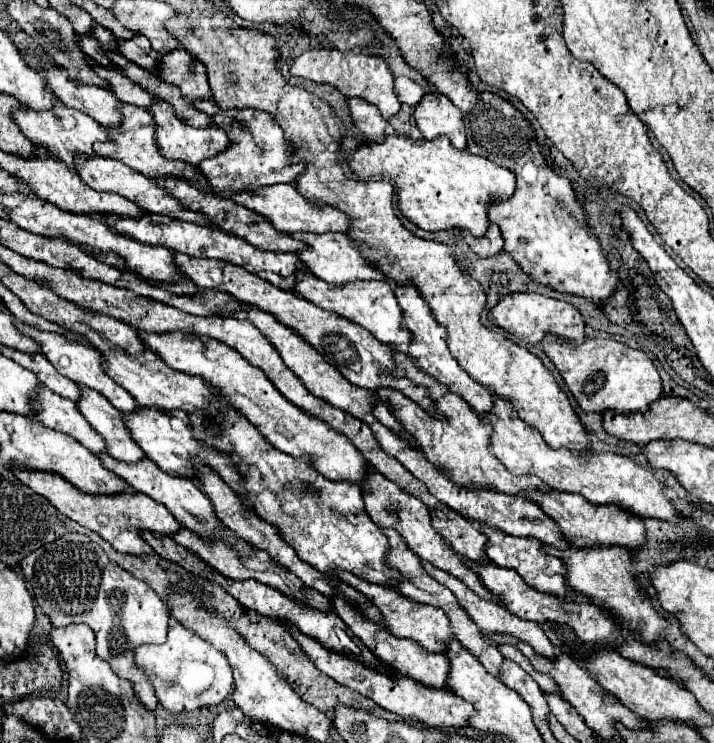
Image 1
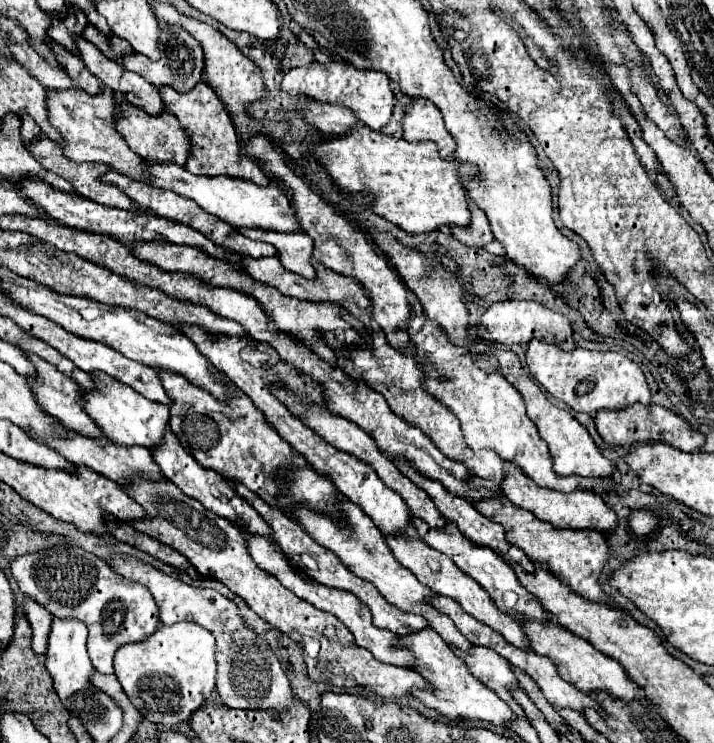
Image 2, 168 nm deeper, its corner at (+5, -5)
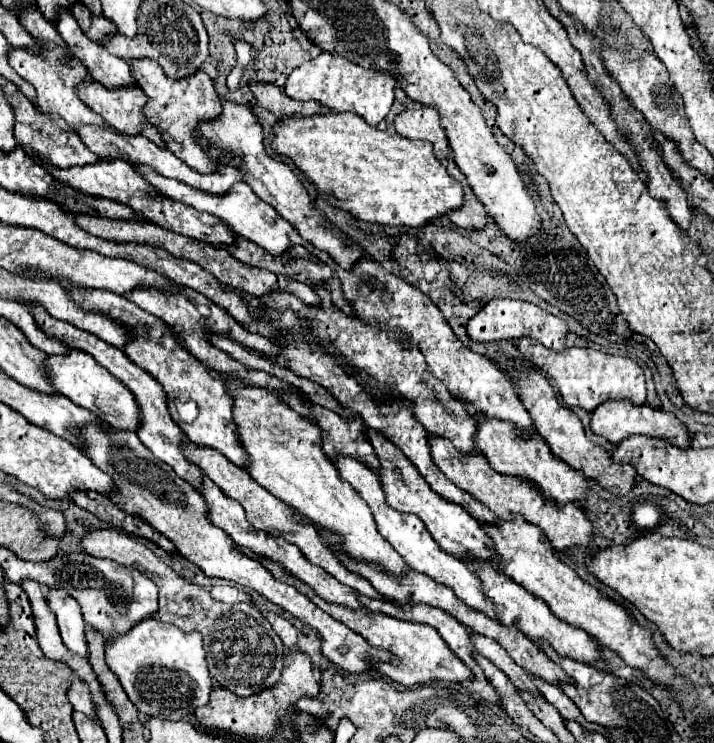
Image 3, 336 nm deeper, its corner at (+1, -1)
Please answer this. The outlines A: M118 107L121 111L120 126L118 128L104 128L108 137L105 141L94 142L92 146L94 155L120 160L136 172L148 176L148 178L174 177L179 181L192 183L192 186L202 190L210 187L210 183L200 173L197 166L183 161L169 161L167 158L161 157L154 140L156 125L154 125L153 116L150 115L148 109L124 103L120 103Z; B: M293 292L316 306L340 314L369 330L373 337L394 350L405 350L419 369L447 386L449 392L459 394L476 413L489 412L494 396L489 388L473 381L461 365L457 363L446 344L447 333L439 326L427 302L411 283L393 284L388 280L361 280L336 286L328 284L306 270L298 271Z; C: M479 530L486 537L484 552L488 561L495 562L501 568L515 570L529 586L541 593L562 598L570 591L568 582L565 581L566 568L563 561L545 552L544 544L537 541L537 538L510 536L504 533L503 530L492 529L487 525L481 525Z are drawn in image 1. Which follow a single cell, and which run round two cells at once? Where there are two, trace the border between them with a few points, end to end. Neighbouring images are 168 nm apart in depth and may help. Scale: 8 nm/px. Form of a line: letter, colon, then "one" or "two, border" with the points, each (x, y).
A: one
B: two, border (394, 284), (394, 296), (402, 314), (400, 324), (410, 334), (406, 350)
C: one

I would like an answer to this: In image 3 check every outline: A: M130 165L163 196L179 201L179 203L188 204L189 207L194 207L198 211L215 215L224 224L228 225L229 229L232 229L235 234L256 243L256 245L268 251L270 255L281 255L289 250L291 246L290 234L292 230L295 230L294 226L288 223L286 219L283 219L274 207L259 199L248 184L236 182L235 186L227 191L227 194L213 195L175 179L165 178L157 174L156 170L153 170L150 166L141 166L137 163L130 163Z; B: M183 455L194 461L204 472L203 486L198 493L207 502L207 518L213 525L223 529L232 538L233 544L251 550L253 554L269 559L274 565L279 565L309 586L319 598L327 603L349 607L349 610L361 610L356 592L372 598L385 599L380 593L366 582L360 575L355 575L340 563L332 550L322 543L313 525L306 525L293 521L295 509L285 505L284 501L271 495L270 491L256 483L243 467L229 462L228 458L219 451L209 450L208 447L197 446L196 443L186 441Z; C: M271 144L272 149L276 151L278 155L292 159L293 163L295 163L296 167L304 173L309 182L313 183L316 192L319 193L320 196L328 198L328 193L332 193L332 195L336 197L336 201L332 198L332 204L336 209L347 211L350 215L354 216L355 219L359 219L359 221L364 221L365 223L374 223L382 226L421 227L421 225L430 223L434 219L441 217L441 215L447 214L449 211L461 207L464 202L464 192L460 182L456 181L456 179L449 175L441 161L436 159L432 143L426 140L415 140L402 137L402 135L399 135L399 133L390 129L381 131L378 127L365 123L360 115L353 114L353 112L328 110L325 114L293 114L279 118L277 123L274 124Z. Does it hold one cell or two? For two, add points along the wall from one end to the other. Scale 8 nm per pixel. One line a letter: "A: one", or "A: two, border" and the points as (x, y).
A: one
B: two, border (206, 477), (239, 504), (253, 526), (291, 542), (310, 562), (321, 566), (355, 592)
C: one

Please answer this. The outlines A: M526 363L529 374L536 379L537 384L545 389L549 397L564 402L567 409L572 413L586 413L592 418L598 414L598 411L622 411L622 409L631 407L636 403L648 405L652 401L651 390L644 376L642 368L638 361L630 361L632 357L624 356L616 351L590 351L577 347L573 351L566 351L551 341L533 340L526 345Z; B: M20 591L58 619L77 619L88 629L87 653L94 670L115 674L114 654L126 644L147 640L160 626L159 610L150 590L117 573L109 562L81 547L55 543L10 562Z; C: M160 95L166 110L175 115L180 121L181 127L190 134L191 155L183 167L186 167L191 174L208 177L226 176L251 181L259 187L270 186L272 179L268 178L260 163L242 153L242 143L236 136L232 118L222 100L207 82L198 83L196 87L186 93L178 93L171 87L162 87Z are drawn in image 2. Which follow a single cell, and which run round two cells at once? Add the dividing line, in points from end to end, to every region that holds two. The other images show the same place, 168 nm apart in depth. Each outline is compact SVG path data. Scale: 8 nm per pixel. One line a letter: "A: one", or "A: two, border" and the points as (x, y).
A: one
B: one
C: one

